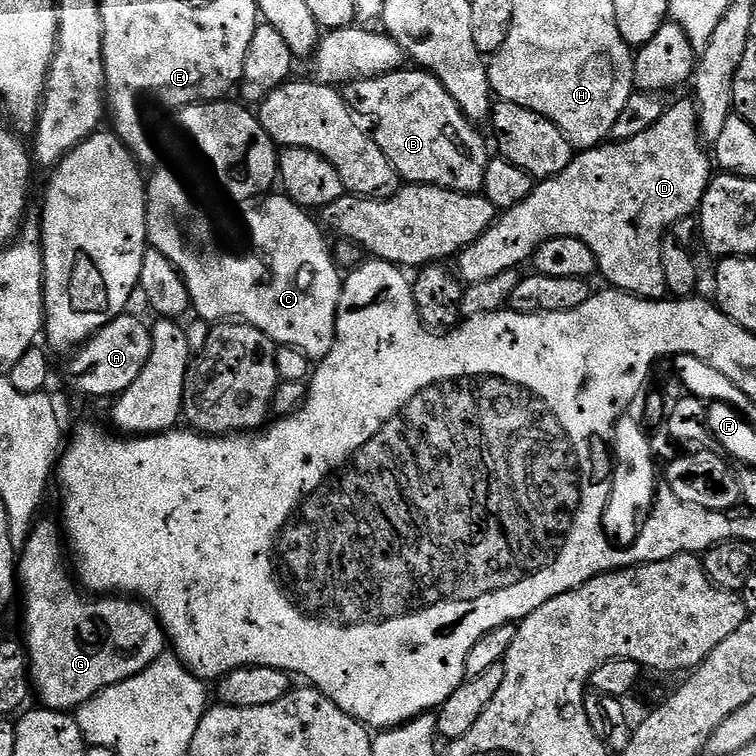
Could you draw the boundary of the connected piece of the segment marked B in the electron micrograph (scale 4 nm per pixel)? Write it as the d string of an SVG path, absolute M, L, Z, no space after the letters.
M397 70L387 72L385 76L379 76L376 80L363 80L362 82L350 82L343 85L342 95L344 101L348 103L348 109L352 111L352 115L359 118L366 125L367 131L372 137L372 141L382 150L382 154L386 154L386 158L394 166L394 170L400 175L401 181L409 184L433 184L439 188L446 190L454 190L455 192L474 192L483 193L484 183L486 182L486 166L490 159L490 144L484 136L479 132L477 125L473 121L466 119L462 114L459 104L454 102L454 98L450 98L450 94L442 86L442 82L438 82L438 78L434 78L430 73L423 70L412 70L416 72L404 72L405 70Z

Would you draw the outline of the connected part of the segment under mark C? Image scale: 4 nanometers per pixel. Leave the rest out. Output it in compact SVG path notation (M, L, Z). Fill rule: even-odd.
M156 172L147 177L144 190L148 244L157 248L176 267L186 284L191 311L199 319L224 322L235 318L252 324L262 330L273 345L297 348L306 353L309 360L319 362L330 354L336 341L342 272L334 259L333 249L324 241L325 229L287 196L271 196L261 199L252 206L257 208L242 213L237 220L219 220L196 205L195 198L184 189L183 182L174 173Z

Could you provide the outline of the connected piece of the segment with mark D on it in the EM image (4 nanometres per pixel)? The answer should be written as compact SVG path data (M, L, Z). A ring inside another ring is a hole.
M691 99L680 100L677 104L669 103L662 118L658 118L650 130L629 140L605 142L598 148L577 151L570 166L566 166L566 170L557 176L539 181L526 202L503 209L482 238L459 253L455 261L457 264L454 264L455 271L465 285L486 282L486 278L494 278L494 274L502 274L502 270L527 265L538 246L550 238L578 238L578 242L586 242L586 246L594 250L599 275L604 275L612 283L609 285L613 289L628 292L642 300L665 299L669 295L666 274L662 270L662 246L666 230L699 209L713 175L714 164L709 149L700 139L695 103Z

